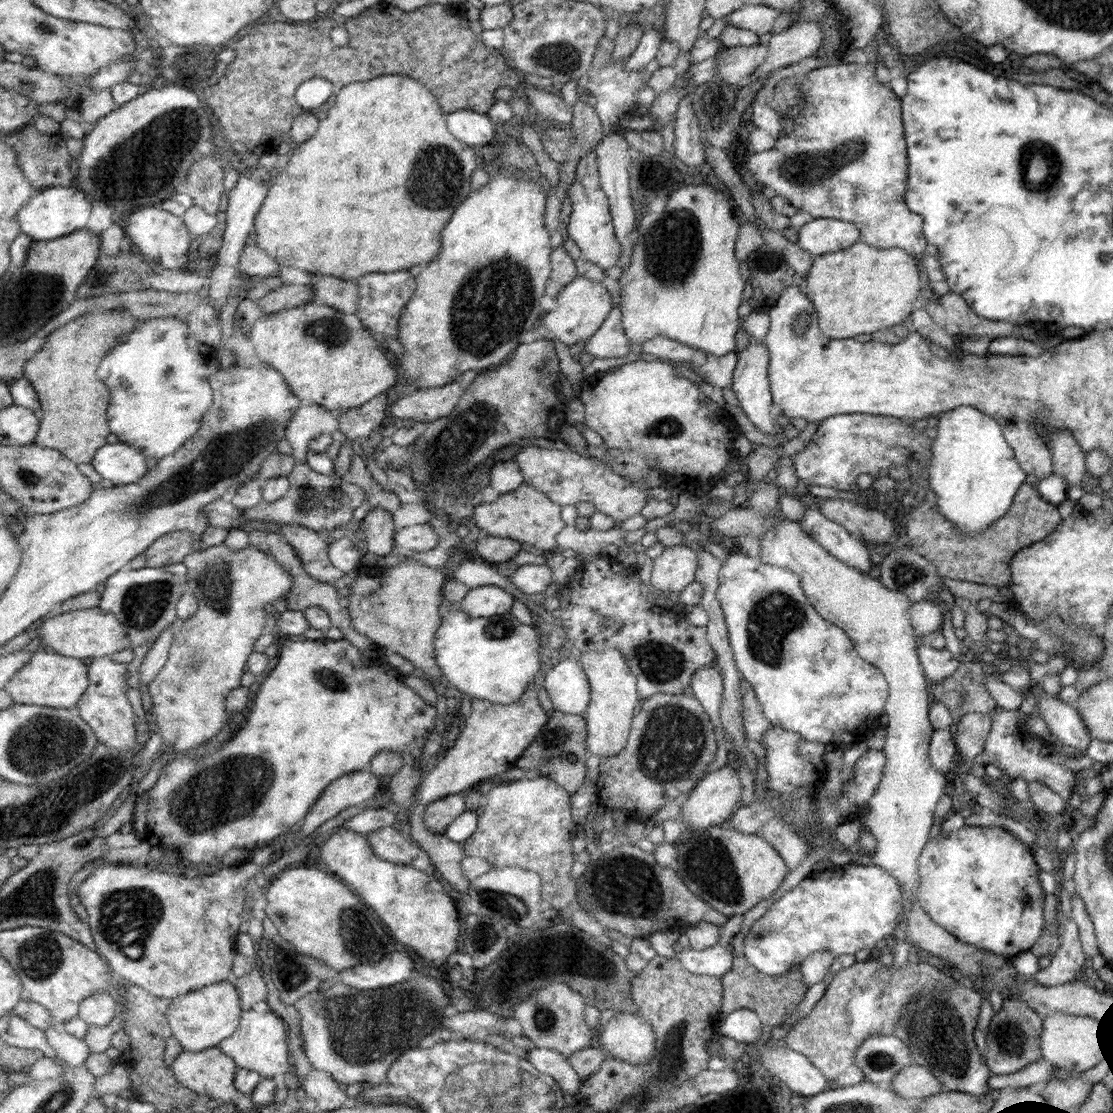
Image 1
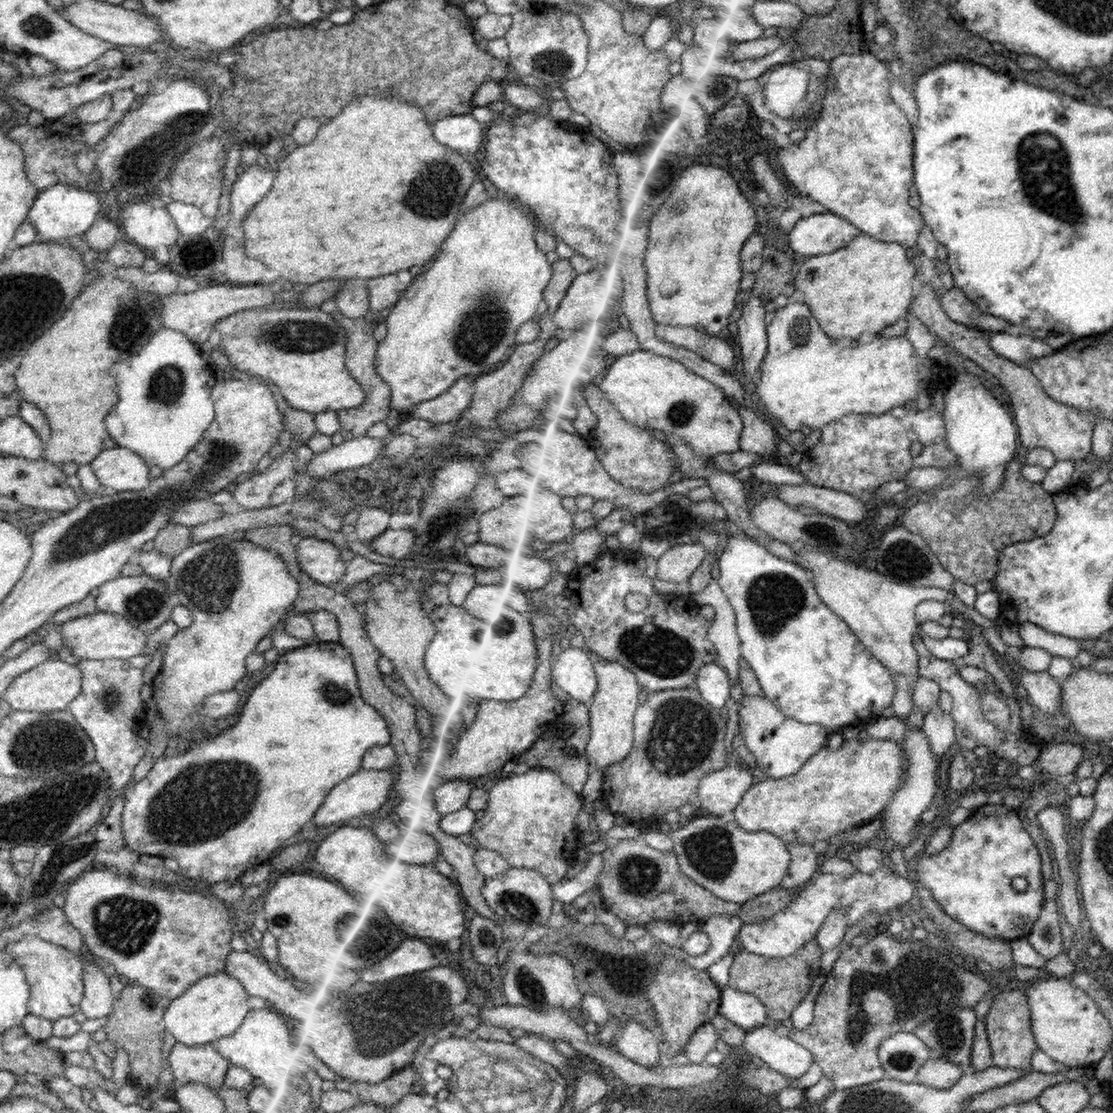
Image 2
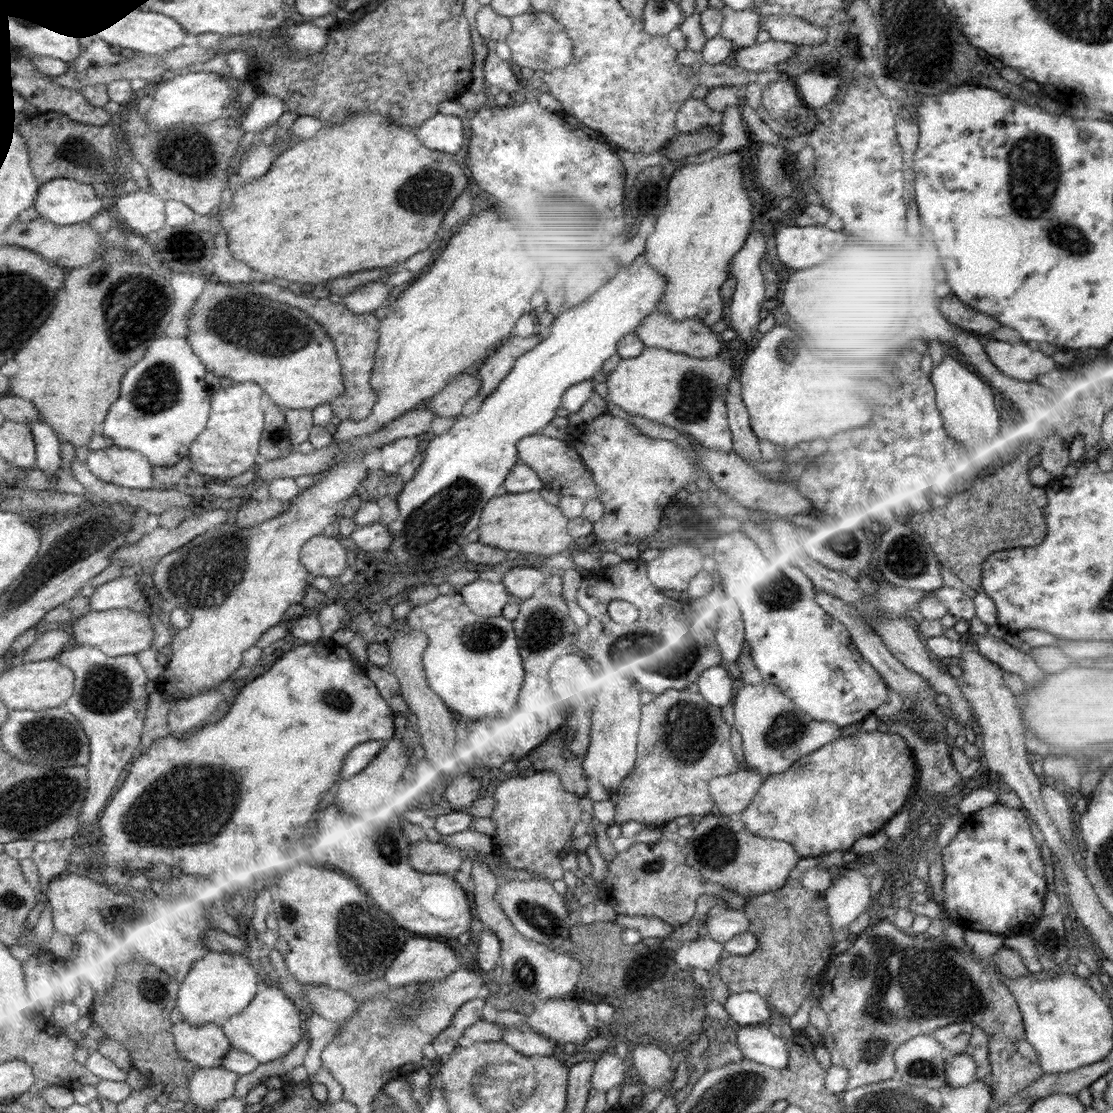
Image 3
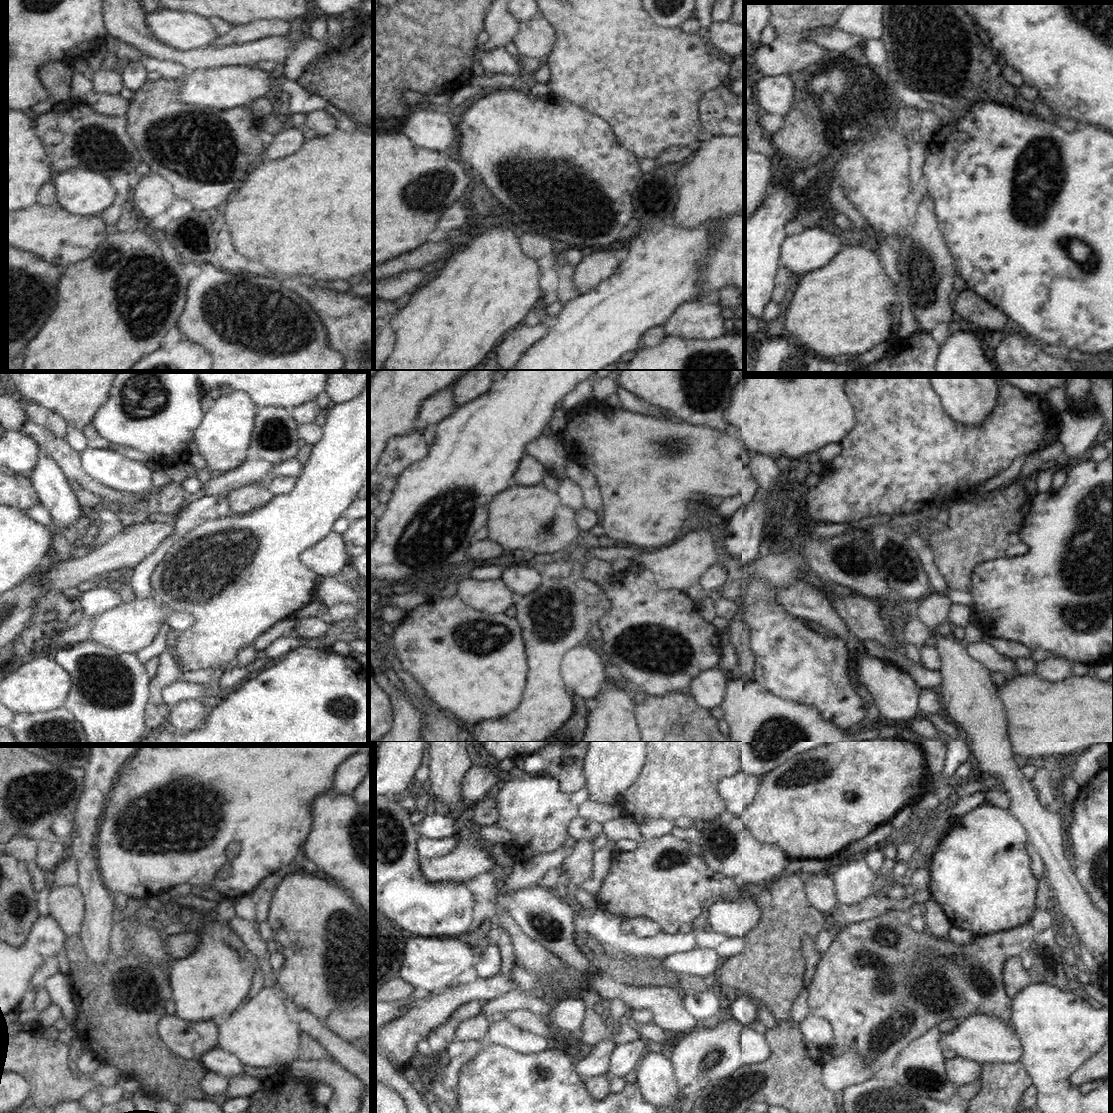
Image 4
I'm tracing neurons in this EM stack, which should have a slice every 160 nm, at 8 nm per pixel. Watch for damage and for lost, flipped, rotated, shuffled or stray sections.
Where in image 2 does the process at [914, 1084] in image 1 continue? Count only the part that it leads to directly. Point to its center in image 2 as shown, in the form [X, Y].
[940, 1075]

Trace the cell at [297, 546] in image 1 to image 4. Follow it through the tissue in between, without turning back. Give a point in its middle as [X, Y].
[328, 559]

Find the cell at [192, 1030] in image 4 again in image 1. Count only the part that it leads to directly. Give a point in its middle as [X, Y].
[212, 1073]

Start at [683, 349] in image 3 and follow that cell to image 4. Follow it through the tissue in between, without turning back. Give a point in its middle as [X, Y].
[693, 320]

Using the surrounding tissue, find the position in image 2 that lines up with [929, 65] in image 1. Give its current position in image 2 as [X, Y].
[931, 60]

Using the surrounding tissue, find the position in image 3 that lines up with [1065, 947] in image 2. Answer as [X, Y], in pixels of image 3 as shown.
[1068, 949]

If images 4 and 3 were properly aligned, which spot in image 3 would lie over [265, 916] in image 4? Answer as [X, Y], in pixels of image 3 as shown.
[272, 907]

